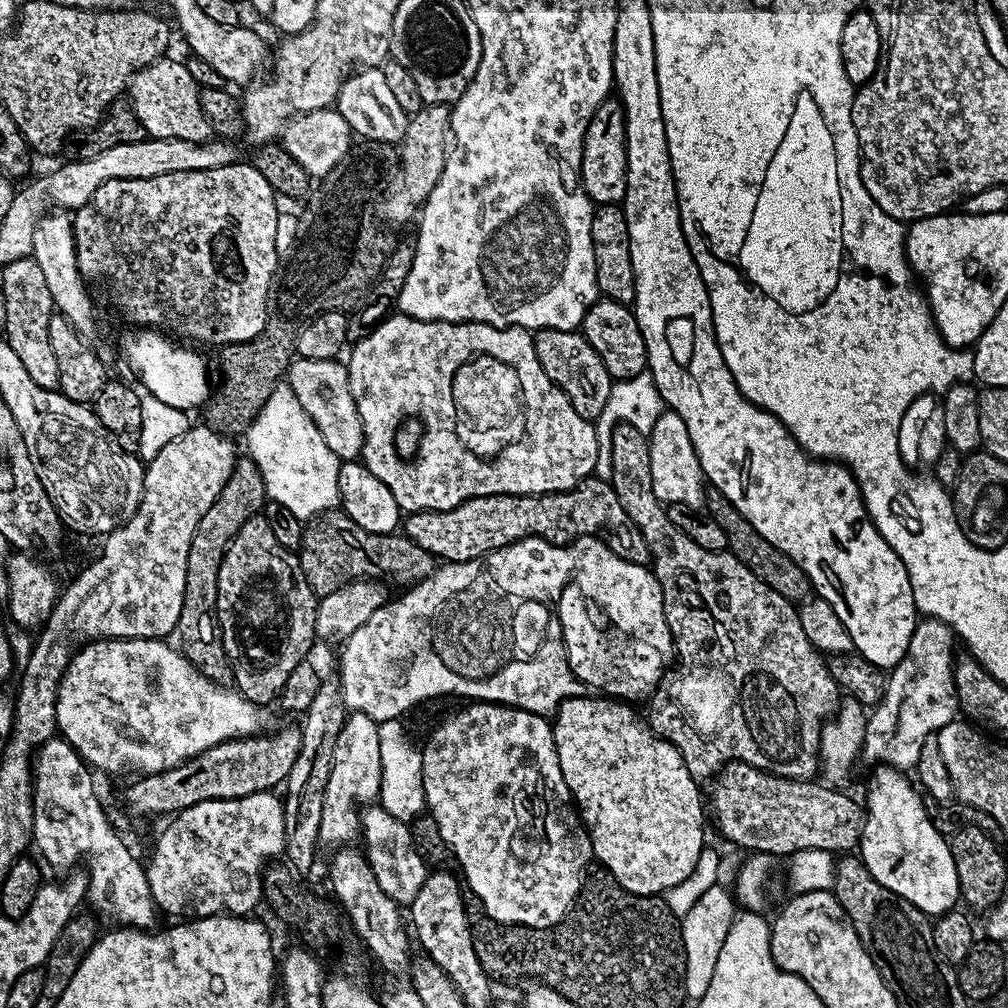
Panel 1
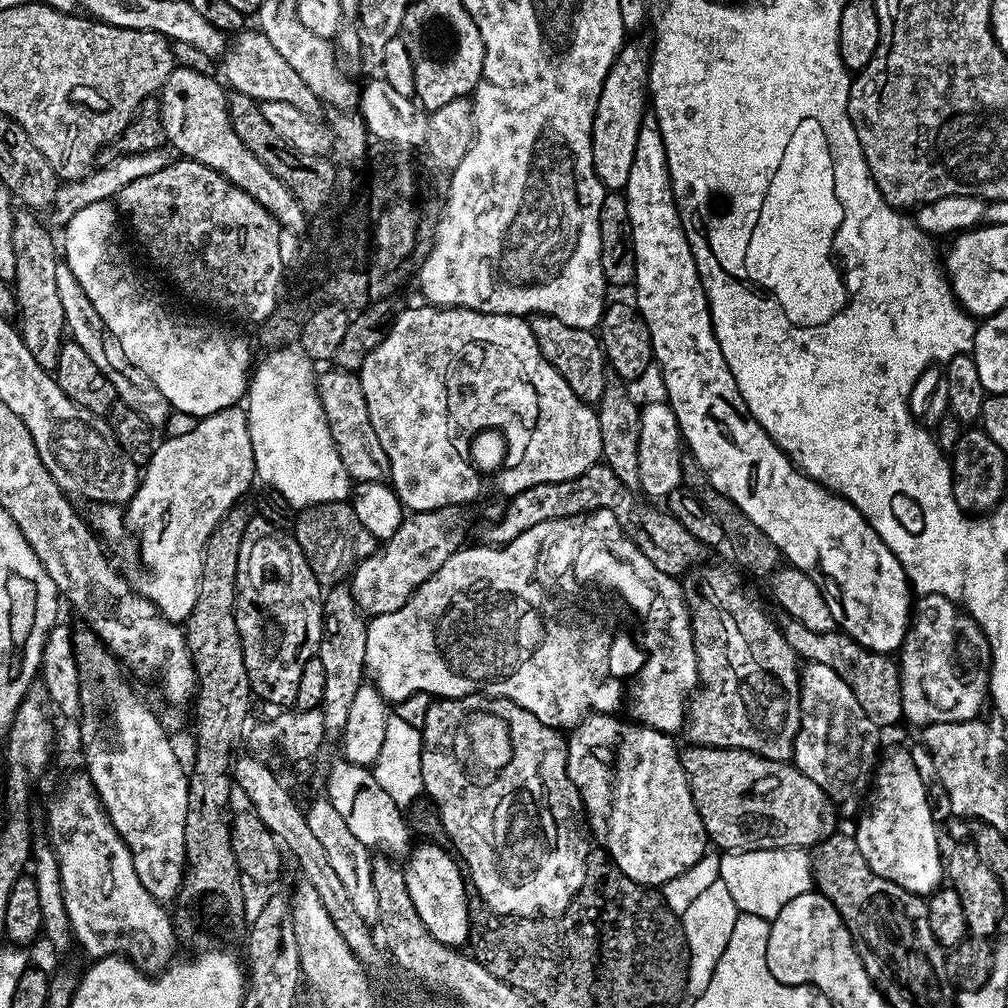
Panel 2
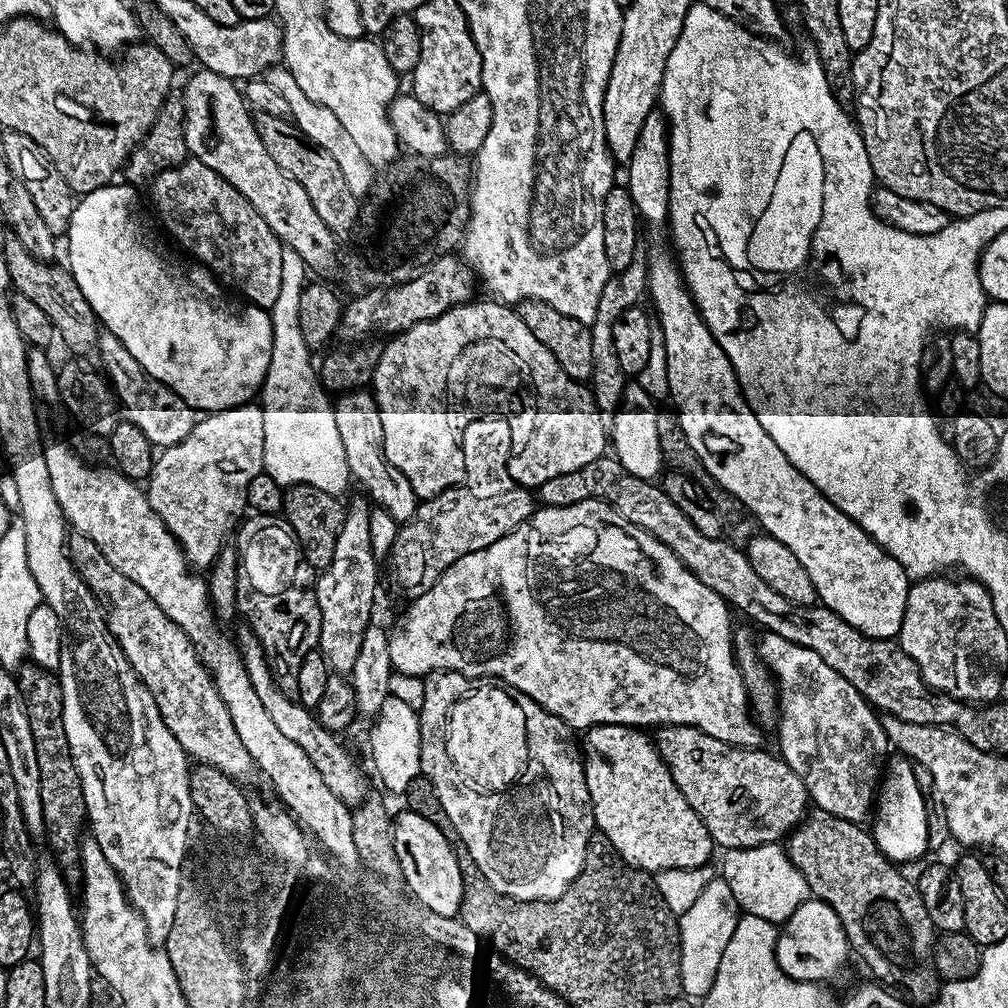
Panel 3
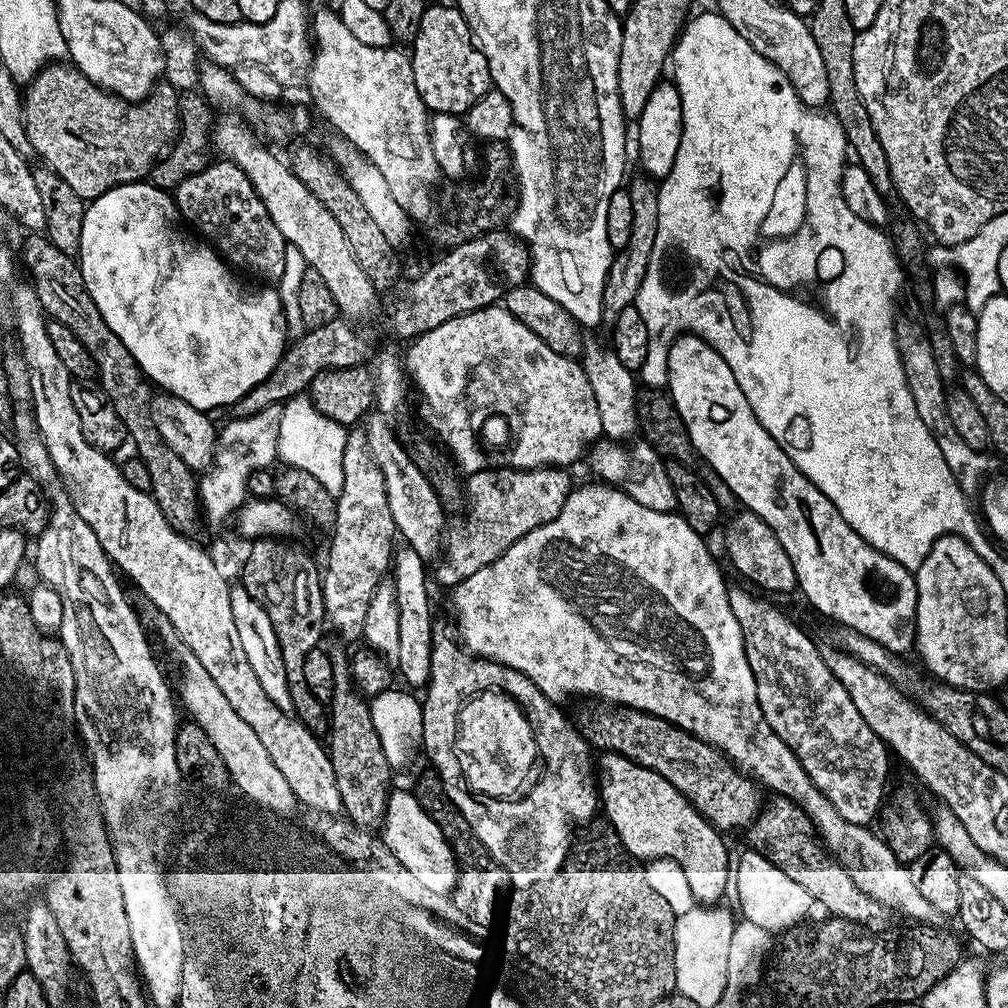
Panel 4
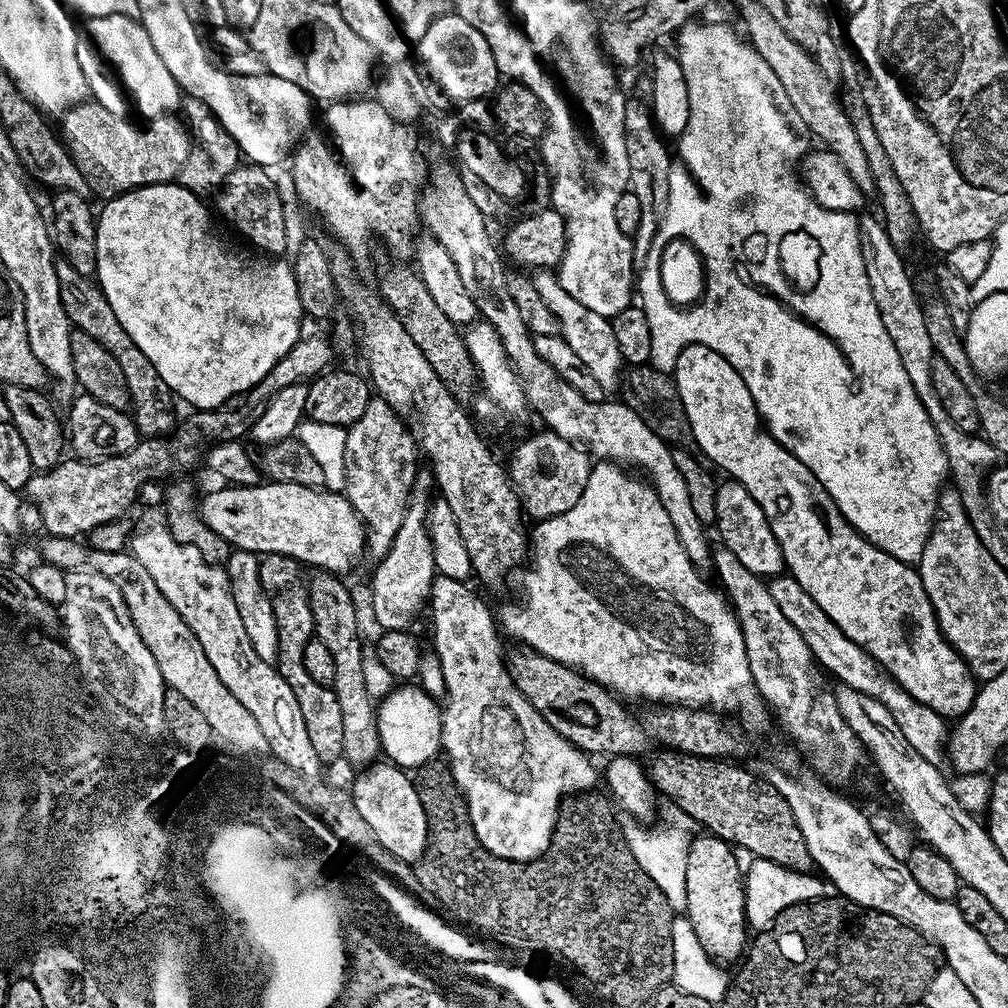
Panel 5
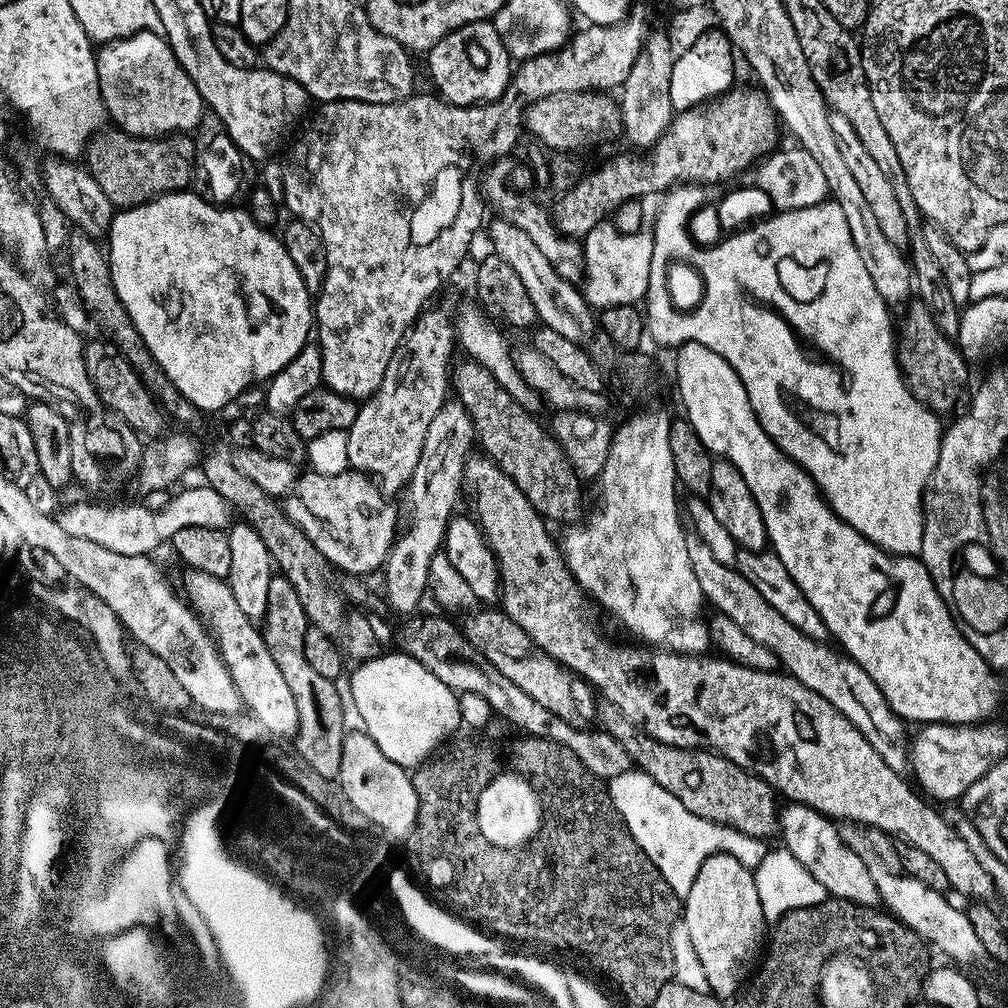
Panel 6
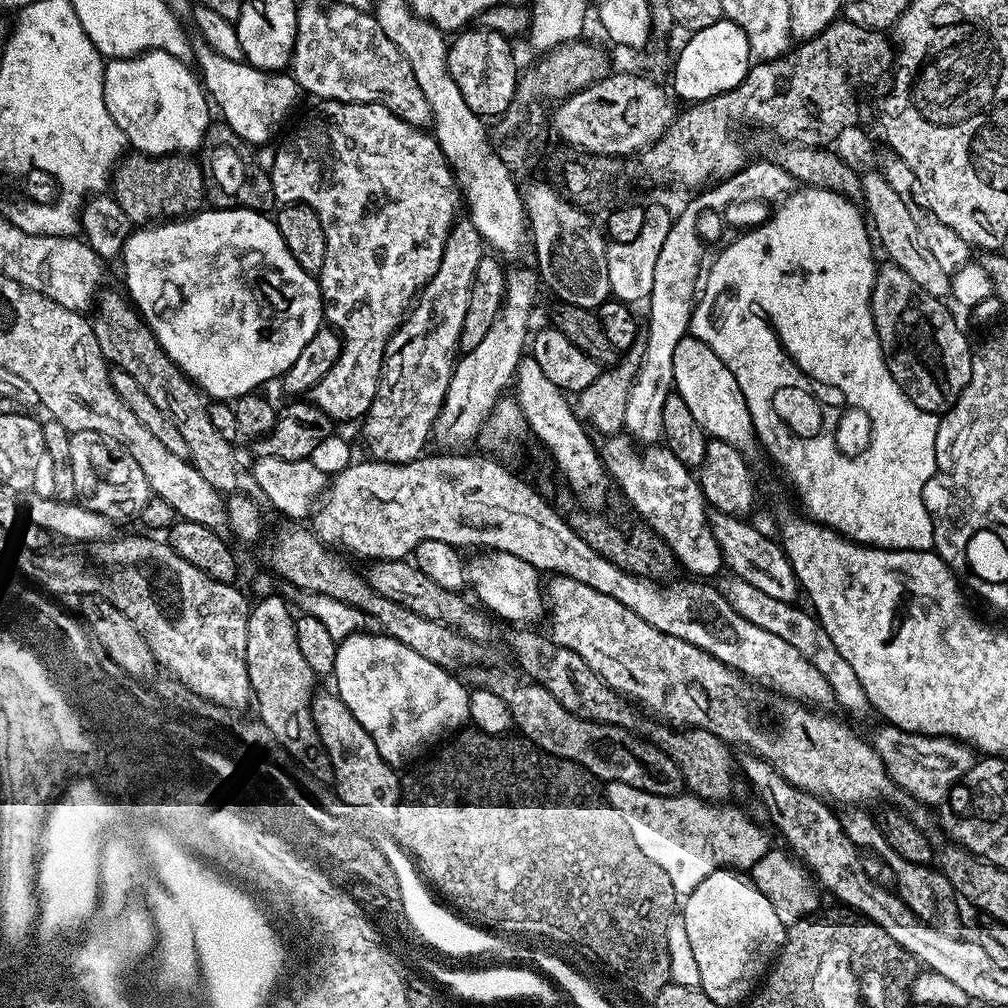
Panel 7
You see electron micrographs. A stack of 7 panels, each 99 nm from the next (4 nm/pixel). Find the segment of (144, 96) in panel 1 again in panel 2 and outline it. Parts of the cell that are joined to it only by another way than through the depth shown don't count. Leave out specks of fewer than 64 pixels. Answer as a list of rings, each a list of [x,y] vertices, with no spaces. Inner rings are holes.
[[[179,66],[173,68],[170,78],[166,78],[164,87],[158,93],[158,111],[167,143],[173,144],[181,157],[196,160],[202,166],[210,166],[210,170],[222,174],[234,186],[246,190],[250,198],[257,200],[279,222],[281,229],[293,234],[305,231],[306,213],[302,206],[298,206],[294,194],[290,194],[288,187],[274,174],[270,174],[270,170],[258,162],[250,150],[246,150],[242,138],[234,134],[228,113],[228,92],[216,76],[198,74],[198,70]]]

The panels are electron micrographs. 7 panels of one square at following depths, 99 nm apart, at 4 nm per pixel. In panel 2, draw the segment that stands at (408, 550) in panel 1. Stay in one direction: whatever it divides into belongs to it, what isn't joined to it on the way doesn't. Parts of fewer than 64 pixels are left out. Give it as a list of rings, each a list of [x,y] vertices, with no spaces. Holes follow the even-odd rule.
[[[343,500],[312,504],[294,516],[294,535],[314,578],[321,586],[336,586],[356,565],[378,551],[378,541],[362,526],[351,503]]]

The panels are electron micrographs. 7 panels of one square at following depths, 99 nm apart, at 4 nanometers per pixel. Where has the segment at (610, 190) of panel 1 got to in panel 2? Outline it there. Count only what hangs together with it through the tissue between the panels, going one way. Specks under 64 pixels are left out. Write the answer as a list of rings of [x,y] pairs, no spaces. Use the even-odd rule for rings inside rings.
[[[625,43],[616,60],[606,74],[606,82],[602,82],[602,94],[598,94],[598,106],[594,110],[592,123],[592,153],[594,154],[594,170],[604,183],[605,189],[627,189],[630,178],[630,166],[634,166],[634,150],[638,146],[638,134],[644,126],[646,109],[650,104],[648,91],[648,70],[650,67],[650,52],[640,44]]]

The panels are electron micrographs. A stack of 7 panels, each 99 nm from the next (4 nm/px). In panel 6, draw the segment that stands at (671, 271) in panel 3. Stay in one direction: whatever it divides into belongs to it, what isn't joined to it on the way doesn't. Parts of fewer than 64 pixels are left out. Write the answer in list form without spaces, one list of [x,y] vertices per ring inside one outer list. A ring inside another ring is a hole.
[[[682,344],[679,345],[677,352],[680,353],[676,356],[676,384],[680,387],[680,400],[684,403],[683,415],[694,426],[698,438],[702,438],[702,442],[708,447],[708,451],[712,453],[713,457],[728,460],[734,466],[738,466],[738,474],[742,474],[742,478],[746,478],[746,486],[750,486],[750,494],[754,494],[754,502],[758,502],[758,510],[762,510],[762,522],[766,526],[771,551],[775,552],[778,558],[782,558],[782,566],[786,566],[786,570],[790,570],[790,578],[794,578],[794,582],[798,582],[798,586],[802,590],[802,594],[806,594],[810,606],[814,606],[814,610],[822,618],[822,622],[828,628],[829,637],[833,641],[836,639],[835,643],[843,649],[846,655],[858,666],[862,666],[862,670],[866,670],[866,674],[870,674],[870,678],[874,678],[874,686],[878,686],[878,690],[882,690],[882,698],[886,698],[890,710],[894,710],[894,714],[905,722],[913,720],[916,726],[979,724],[987,721],[991,717],[988,715],[996,708],[997,673],[986,659],[985,653],[976,650],[960,631],[957,617],[954,615],[949,601],[940,596],[923,562],[916,556],[893,556],[890,552],[883,552],[879,546],[871,544],[866,537],[858,534],[858,530],[851,528],[843,518],[836,515],[834,509],[824,499],[820,489],[817,488],[816,483],[812,481],[809,472],[795,464],[766,434],[766,430],[762,430],[762,426],[750,406],[746,386],[742,386],[738,374],[732,369],[730,362],[726,362],[726,358],[714,354],[714,350],[701,344]]]

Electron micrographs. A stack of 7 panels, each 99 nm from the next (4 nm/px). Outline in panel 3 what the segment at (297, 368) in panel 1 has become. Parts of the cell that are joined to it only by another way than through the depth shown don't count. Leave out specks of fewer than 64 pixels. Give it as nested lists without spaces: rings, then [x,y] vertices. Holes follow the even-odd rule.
[[[368,390],[343,393],[334,404],[334,422],[338,422],[338,434],[342,437],[342,450],[346,450],[351,479],[355,483],[357,480],[365,488],[363,491],[370,497],[373,505],[384,508],[397,522],[411,519],[416,512],[418,498],[406,474],[402,474],[402,470],[398,470],[386,458],[382,414],[378,414],[376,409],[376,397]]]

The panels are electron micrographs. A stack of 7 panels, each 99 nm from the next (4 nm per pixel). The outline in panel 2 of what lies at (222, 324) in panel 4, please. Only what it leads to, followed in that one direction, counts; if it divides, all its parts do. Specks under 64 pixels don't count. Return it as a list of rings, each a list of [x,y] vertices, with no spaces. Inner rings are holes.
[[[104,200],[78,210],[62,228],[63,259],[94,304],[94,309],[98,310],[102,322],[121,342],[130,362],[150,376],[175,411],[203,418],[239,405],[245,399],[250,383],[250,369],[254,364],[251,346],[242,337],[219,332],[208,324],[172,324],[171,314],[150,293],[136,288],[136,272],[124,261],[124,252],[120,249],[120,228],[116,220],[117,205]]]

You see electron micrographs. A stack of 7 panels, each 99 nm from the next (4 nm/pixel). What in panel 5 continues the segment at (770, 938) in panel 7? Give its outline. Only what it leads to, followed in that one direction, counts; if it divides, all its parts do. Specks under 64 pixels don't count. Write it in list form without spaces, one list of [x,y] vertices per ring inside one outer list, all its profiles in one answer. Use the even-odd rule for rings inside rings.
[[[700,834],[688,846],[688,869],[686,870],[686,890],[688,907],[686,918],[698,934],[698,942],[706,954],[717,962],[739,961],[745,955],[750,940],[750,928],[745,917],[745,877],[742,866],[736,861],[737,853],[732,845],[711,834]]]

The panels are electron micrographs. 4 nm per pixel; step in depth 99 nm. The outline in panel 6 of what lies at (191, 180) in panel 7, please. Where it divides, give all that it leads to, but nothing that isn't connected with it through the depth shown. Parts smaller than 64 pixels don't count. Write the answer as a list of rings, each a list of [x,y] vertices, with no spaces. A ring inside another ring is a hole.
[[[101,130],[88,141],[86,167],[110,198],[113,209],[123,210],[150,202],[168,192],[182,192],[189,187],[196,167],[196,141],[188,134],[170,136],[131,136],[119,130]]]

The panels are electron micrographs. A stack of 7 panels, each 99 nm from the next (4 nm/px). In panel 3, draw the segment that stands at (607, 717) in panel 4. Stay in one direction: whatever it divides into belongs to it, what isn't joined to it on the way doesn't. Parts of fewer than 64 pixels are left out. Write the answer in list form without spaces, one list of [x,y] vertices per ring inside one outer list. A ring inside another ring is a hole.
[[[665,724],[657,727],[655,732],[658,754],[672,771],[678,790],[682,790],[682,798],[686,798],[694,814],[702,818],[702,826],[706,826],[713,845],[720,847],[721,844],[721,849],[727,850],[774,844],[783,841],[808,815],[810,801],[806,786],[779,755],[771,756],[760,748],[739,748],[722,742],[722,738],[710,738],[710,734],[685,724]]]

